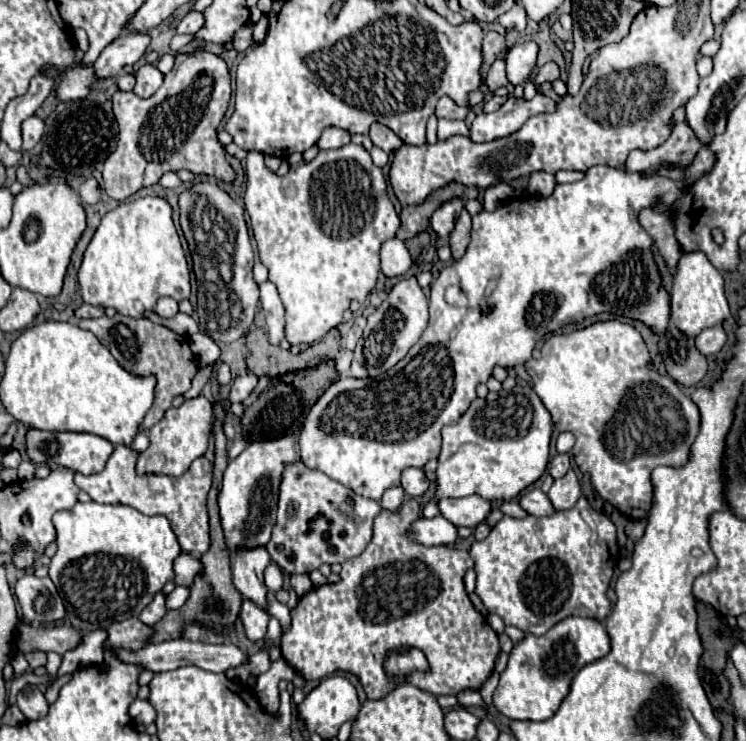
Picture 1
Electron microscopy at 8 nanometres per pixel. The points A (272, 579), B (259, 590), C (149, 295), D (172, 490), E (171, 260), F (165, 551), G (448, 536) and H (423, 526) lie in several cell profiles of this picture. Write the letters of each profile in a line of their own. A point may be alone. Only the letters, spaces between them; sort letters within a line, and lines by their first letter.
A
B
C E
D
F
G H

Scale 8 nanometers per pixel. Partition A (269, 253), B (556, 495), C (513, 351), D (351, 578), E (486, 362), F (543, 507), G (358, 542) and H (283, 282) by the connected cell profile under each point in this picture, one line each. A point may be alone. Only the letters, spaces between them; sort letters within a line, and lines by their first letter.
A H
B
C E
D
F
G

